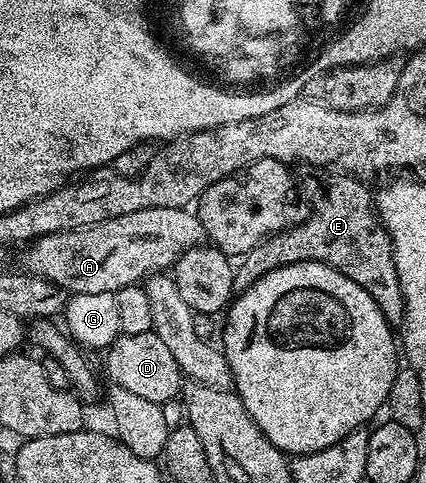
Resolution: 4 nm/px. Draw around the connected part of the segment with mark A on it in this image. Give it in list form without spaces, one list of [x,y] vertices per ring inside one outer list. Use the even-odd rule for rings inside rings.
[[[143,208],[139,212],[127,212],[127,216],[115,216],[109,218],[106,222],[100,222],[94,226],[84,226],[81,230],[68,230],[67,232],[55,232],[54,234],[45,234],[42,238],[34,238],[32,242],[24,247],[25,266],[24,269],[35,276],[43,276],[55,284],[59,284],[61,289],[70,295],[86,294],[87,292],[107,292],[116,294],[124,286],[136,286],[142,280],[149,277],[150,274],[168,271],[183,254],[186,254],[191,248],[202,245],[206,241],[205,229],[201,221],[197,219],[196,213],[189,208]]]

